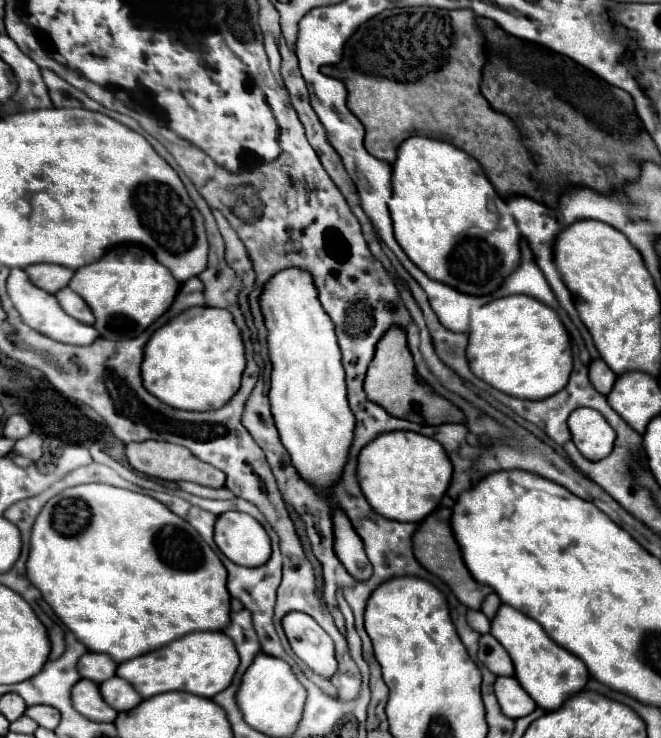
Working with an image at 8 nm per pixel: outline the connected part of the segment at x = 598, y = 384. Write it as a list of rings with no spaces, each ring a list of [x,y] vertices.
[[[593,359],[589,363],[589,379],[591,379],[591,383],[593,383],[593,387],[597,391],[607,395],[611,391],[611,387],[613,387],[615,373],[605,365],[603,359]]]

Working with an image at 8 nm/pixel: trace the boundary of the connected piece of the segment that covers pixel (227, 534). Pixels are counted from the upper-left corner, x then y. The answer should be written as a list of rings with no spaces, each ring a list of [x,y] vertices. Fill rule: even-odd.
[[[229,511],[217,517],[215,543],[227,559],[245,567],[261,567],[271,555],[265,529],[251,515],[241,511]]]

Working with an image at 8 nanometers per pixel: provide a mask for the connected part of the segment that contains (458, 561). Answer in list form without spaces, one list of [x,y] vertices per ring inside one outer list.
[[[439,507],[435,509],[431,515],[427,515],[417,531],[413,533],[413,555],[415,559],[433,575],[437,575],[445,585],[451,587],[451,591],[455,593],[455,597],[469,609],[479,609],[481,601],[485,599],[485,595],[491,593],[491,589],[487,585],[481,585],[481,583],[475,583],[473,577],[469,575],[463,559],[461,559],[461,553],[459,553],[459,545],[455,543],[453,539],[453,533],[451,533],[451,525],[449,525],[449,517],[451,517],[451,509],[445,509],[445,507]]]

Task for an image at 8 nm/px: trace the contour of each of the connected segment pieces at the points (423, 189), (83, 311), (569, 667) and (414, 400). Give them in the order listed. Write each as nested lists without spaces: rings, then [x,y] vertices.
[[[409,137],[399,145],[397,161],[393,163],[393,197],[389,199],[389,211],[395,227],[395,239],[407,253],[407,257],[425,275],[451,285],[461,293],[493,293],[501,285],[501,279],[517,269],[521,235],[515,219],[507,211],[505,201],[497,195],[497,191],[485,177],[477,159],[447,141]]]
[[[63,287],[61,291],[55,293],[55,297],[57,297],[59,305],[63,307],[63,311],[65,311],[67,315],[71,315],[73,319],[77,319],[77,321],[81,321],[81,323],[93,325],[93,313],[89,313],[87,303],[85,303],[75,291],[71,291],[69,287]]]
[[[501,605],[491,621],[491,635],[505,647],[505,651],[509,653],[509,657],[515,665],[517,681],[539,707],[553,711],[567,697],[575,695],[577,691],[581,691],[585,687],[585,683],[589,679],[589,671],[581,663],[581,659],[577,659],[573,653],[569,653],[563,647],[559,647],[557,643],[553,643],[545,635],[545,631],[539,627],[539,623],[529,619],[521,611],[517,611],[509,605]]]
[[[389,327],[379,339],[373,361],[367,369],[363,387],[365,387],[369,401],[385,407],[385,411],[389,411],[389,415],[393,417],[407,419],[407,421],[421,423],[421,425],[441,425],[441,423],[463,423],[465,421],[463,413],[453,403],[435,395],[431,387],[417,377],[413,357],[407,349],[405,331],[401,327]]]

